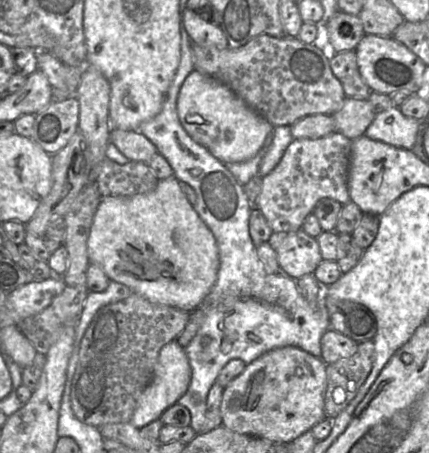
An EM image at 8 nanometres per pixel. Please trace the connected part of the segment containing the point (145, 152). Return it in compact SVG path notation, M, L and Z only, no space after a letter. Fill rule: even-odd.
M111 129L110 142L129 160L147 163L158 153L154 144L139 131Z

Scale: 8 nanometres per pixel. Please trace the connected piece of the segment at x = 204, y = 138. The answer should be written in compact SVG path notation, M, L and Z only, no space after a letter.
M196 69L180 88L177 113L188 135L223 164L245 162L254 157L274 128L228 86Z

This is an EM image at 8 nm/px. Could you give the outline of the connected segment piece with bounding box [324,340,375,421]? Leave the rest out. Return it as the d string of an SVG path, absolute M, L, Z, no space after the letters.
M364 341L351 357L326 365L326 419L332 421L354 398L371 371L374 355L373 341Z

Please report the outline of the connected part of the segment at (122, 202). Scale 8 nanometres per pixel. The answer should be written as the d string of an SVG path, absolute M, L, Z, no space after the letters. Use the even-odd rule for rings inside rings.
M172 176L165 180L158 181L157 186L153 190L144 194L107 197L102 199L91 225L87 251L90 263L98 265L105 272L110 281L118 282L129 287L134 294L138 294L150 302L192 312L201 305L216 282L220 264L219 249L212 232L195 212L194 207L188 202L179 183L180 181L178 181L175 176Z

